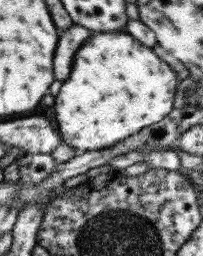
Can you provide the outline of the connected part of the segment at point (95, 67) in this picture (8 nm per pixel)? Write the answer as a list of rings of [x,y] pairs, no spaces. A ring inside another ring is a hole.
[[[123,30],[96,32],[77,49],[77,55],[73,55],[71,75],[63,81],[59,93],[55,95],[53,111],[60,141],[80,153],[109,148],[142,127],[163,119],[173,109],[177,84],[175,72],[169,65],[159,59],[152,48],[145,47],[132,35]]]

